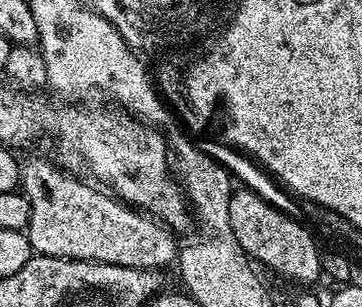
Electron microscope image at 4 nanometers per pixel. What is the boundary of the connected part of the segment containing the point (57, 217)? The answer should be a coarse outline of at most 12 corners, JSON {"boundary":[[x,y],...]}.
{"boundary":[[54,160],[21,163],[36,254],[148,271],[174,232]]}

